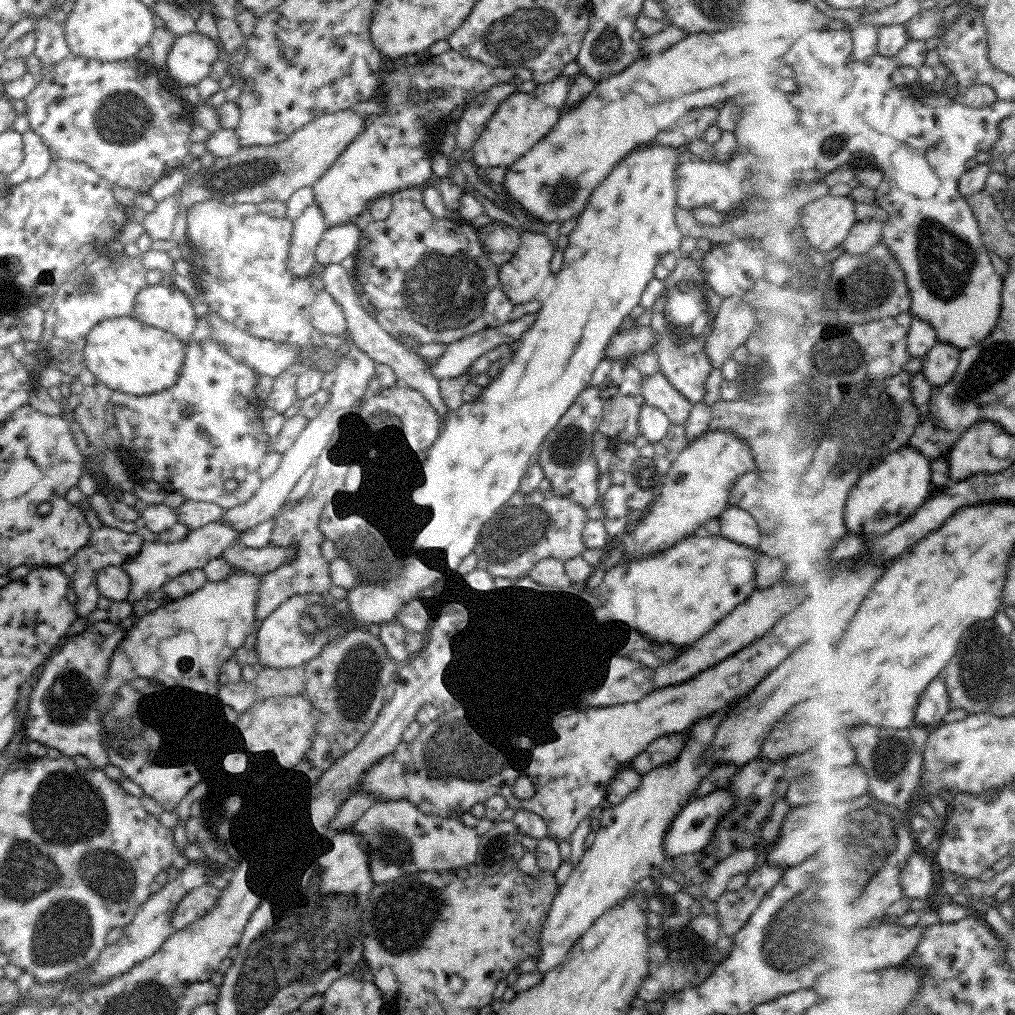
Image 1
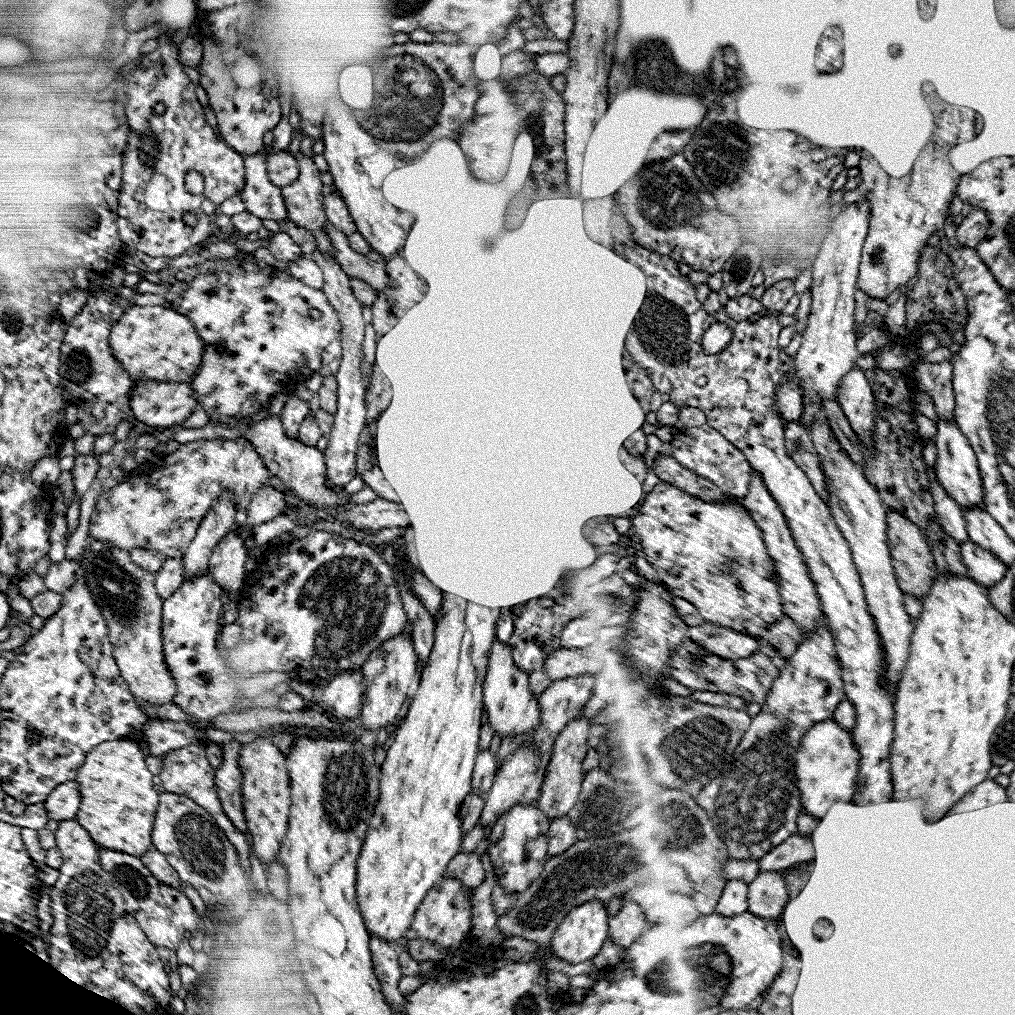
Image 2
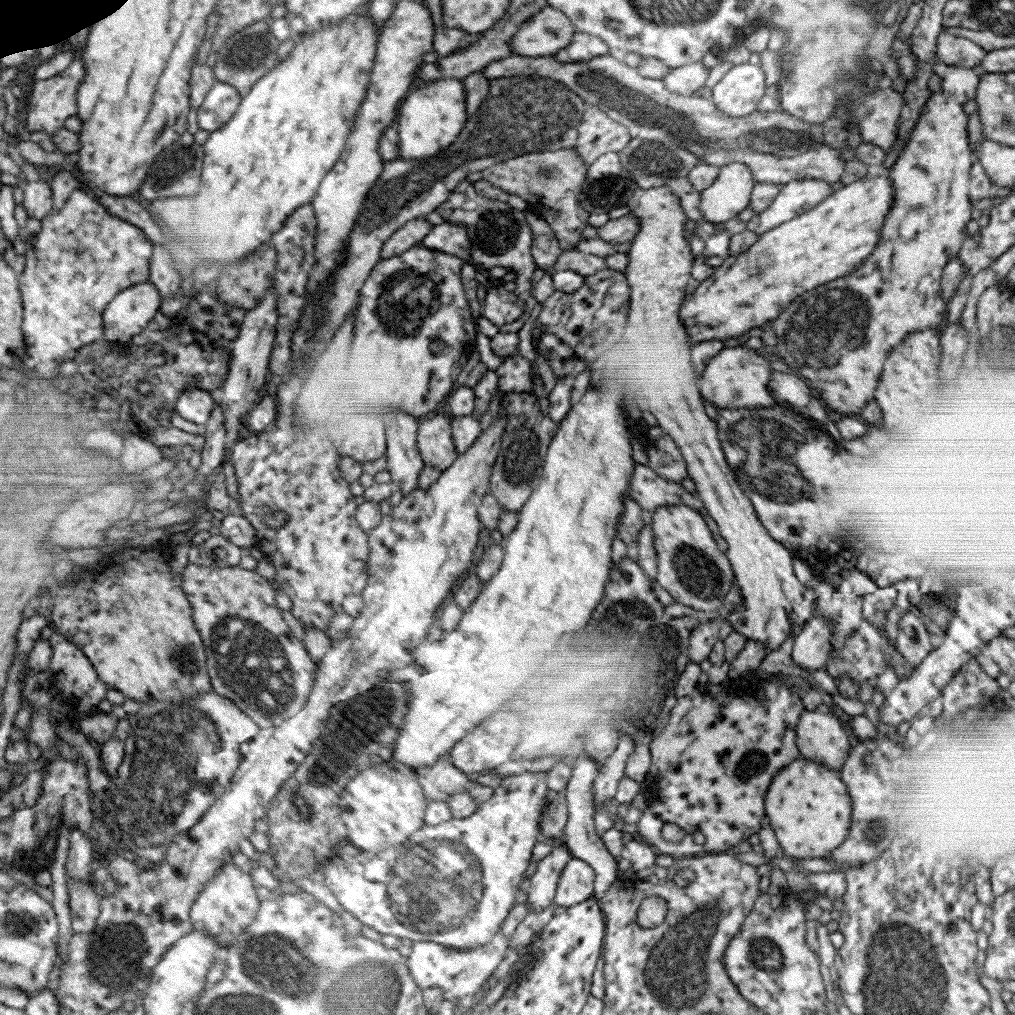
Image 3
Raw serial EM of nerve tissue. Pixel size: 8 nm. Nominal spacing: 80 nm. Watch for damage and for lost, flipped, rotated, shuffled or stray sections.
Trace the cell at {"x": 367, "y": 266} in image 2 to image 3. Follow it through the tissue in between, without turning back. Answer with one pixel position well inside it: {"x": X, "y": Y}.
{"x": 578, "y": 832}

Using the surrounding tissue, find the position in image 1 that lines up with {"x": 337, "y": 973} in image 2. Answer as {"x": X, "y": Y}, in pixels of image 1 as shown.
{"x": 674, "y": 76}

